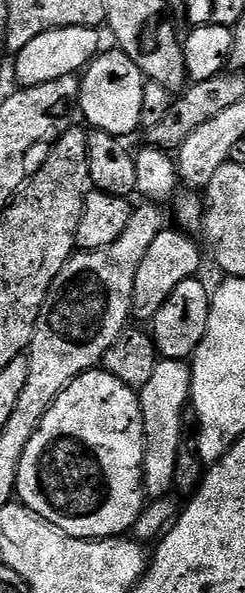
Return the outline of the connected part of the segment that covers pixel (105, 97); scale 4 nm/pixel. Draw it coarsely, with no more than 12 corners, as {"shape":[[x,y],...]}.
{"shape":[[102,50],[81,80],[81,119],[126,137],[141,127],[145,75]]}

